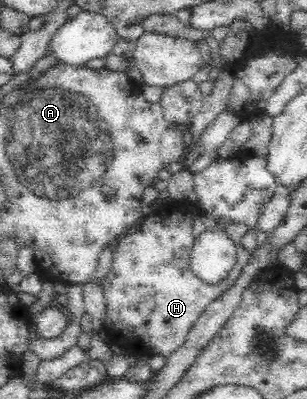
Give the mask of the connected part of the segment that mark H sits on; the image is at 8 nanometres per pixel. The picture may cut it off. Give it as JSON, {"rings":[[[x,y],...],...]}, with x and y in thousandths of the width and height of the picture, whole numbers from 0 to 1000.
{"rings":[[[544,499],[521,509],[508,529],[469,541],[450,566],[394,591],[378,607],[365,634],[365,662],[332,714],[345,774],[332,802],[332,830],[349,837],[355,860],[378,862],[436,895],[489,902],[505,890],[531,890],[550,900],[619,842],[622,825],[674,767],[733,734],[765,699],[779,694],[792,664],[811,654],[814,632],[788,617],[792,591],[818,579],[785,554],[746,554],[723,561],[733,584],[762,604],[775,629],[769,659],[700,714],[655,704],[619,672],[619,634],[632,604],[645,596],[655,574],[629,574],[648,549],[661,549],[668,529],[648,514],[616,511],[606,501],[564,504]]]}

